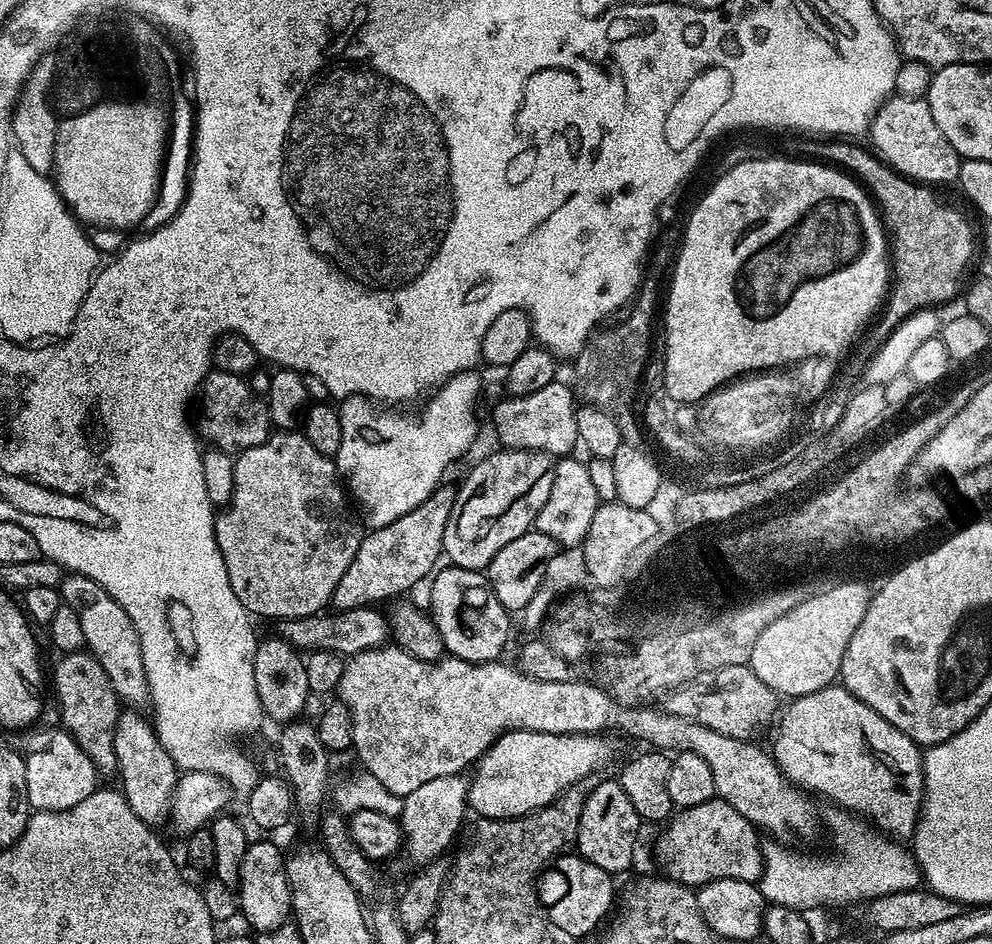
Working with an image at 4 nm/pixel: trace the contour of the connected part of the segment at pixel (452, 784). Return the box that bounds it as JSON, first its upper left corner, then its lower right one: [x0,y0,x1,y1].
[398,774,469,862]

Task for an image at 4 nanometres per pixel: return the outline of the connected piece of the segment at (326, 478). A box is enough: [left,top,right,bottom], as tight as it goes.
[215,430,366,622]

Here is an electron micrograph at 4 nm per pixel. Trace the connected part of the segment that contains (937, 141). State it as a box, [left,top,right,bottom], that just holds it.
[870,94,961,186]

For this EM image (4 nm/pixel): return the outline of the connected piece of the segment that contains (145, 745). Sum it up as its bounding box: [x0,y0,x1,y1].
[114,710,178,826]

